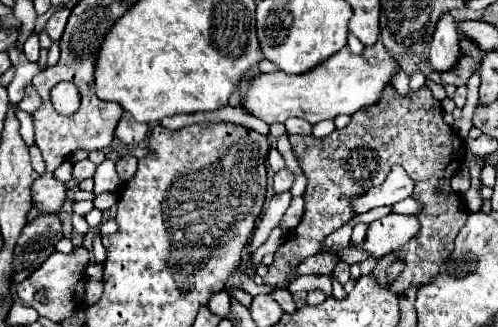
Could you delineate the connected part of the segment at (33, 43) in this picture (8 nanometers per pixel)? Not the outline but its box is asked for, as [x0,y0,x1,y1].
[25,32,39,62]

